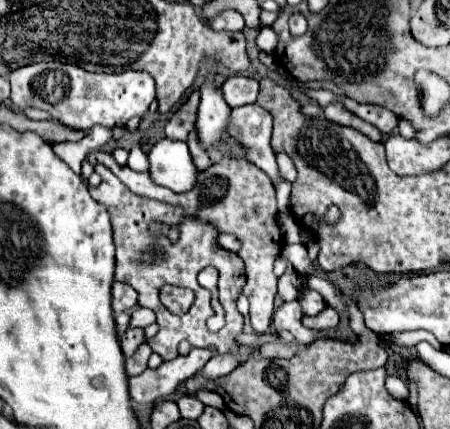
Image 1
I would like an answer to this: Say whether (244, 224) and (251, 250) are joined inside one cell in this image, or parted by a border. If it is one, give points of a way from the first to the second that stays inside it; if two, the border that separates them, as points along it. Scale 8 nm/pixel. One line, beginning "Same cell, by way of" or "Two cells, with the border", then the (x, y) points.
Same cell, by way of (248, 237)

